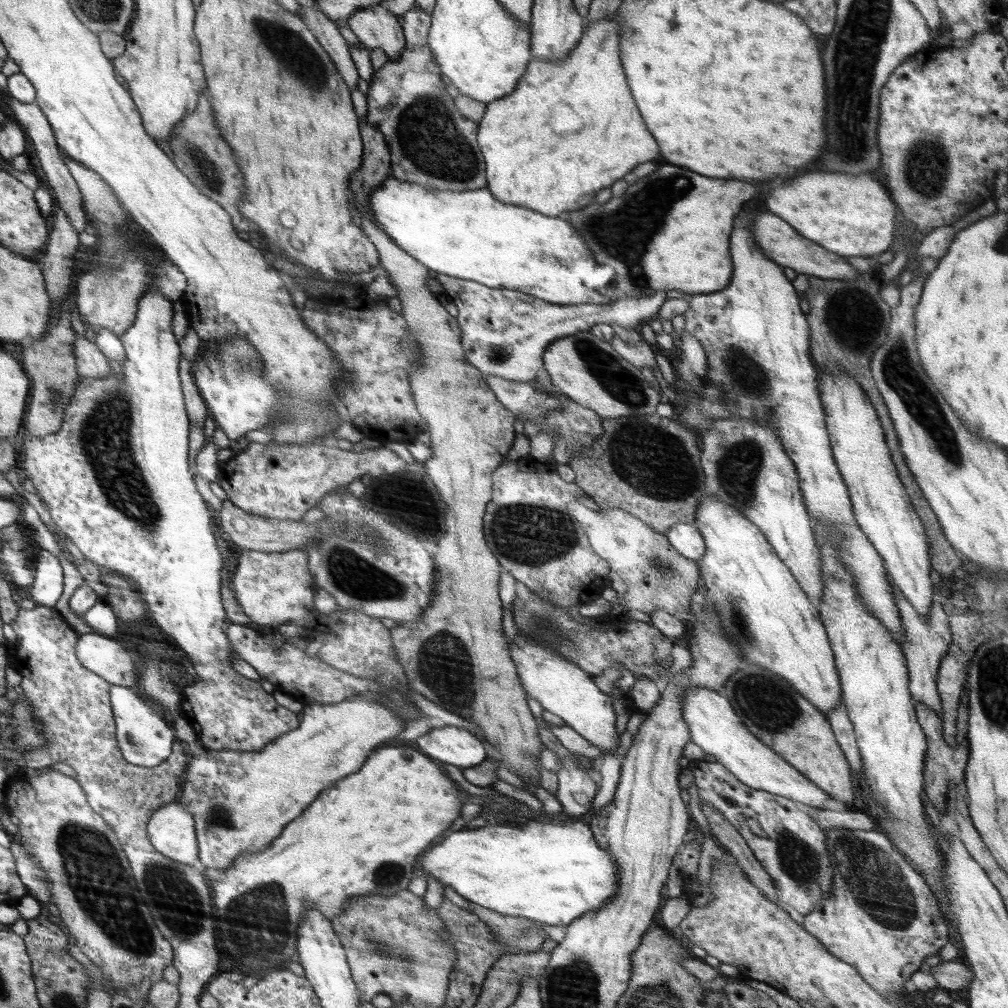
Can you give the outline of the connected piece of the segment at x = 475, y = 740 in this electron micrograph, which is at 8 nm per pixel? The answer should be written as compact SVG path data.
M435 724L427 734L416 738L416 746L426 752L428 756L432 756L436 762L442 762L450 765L455 765L462 770L468 770L481 764L489 755L489 751L485 742L476 734L469 733L466 730L460 729L456 726Z

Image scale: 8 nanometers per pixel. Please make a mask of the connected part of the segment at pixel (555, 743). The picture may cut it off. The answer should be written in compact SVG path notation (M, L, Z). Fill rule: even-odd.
M540 727L538 738L548 750L556 752L560 760L555 797L561 804L562 814L568 814L568 818L582 818L593 806L593 798L598 791L596 776L584 772L578 763L580 756L570 753L552 732Z

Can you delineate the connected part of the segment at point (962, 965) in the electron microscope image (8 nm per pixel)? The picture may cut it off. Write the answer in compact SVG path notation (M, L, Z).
M963 959L942 962L938 966L925 967L942 989L962 990L973 981L973 973Z

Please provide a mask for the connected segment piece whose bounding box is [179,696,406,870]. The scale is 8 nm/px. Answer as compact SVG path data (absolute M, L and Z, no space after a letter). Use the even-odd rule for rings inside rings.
M359 696L352 697L349 700L338 702L337 704L316 705L313 704L308 707L304 707L302 714L302 723L298 729L287 733L286 735L277 738L270 744L266 745L262 751L256 752L240 752L230 750L200 750L196 753L196 757L190 756L190 763L188 763L188 769L186 773L186 784L182 786L182 798L179 799L180 804L190 810L194 814L194 822L197 824L197 836L199 846L201 847L201 866L223 870L233 865L233 862L237 860L241 854L245 852L263 852L271 845L271 842L277 840L277 838L285 830L285 827L296 821L301 816L301 812L308 808L309 804L316 800L317 796L326 789L332 788L336 782L340 781L342 776L348 776L352 772L362 767L362 764L373 754L372 750L376 750L382 742L386 740L397 740L398 735L405 729L405 722L400 720L400 716L394 714L392 709L386 708L383 704L374 702L370 697Z

